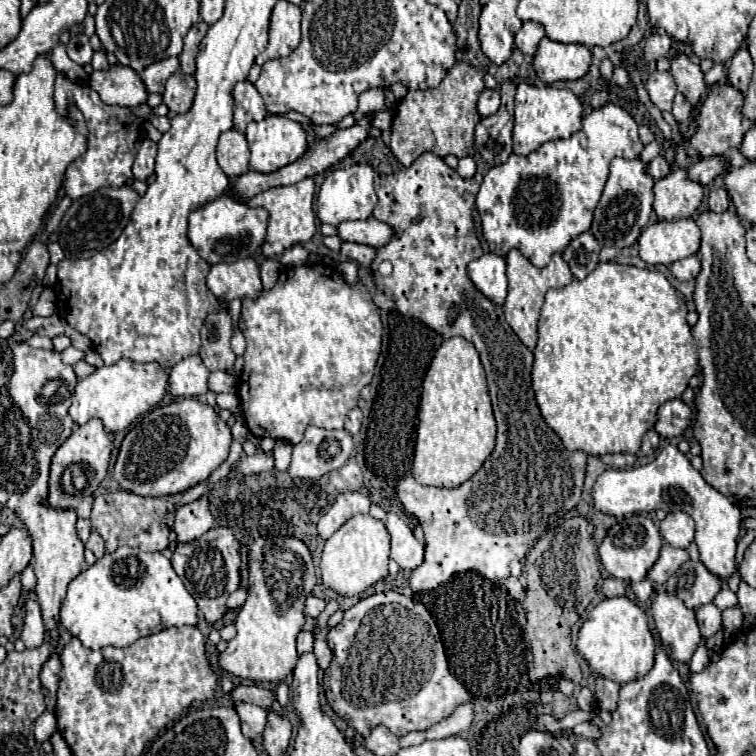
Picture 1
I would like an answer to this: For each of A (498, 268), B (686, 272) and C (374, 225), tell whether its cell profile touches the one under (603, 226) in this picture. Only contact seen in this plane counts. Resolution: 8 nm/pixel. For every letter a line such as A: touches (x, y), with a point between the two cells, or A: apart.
A: apart
B: apart
C: apart

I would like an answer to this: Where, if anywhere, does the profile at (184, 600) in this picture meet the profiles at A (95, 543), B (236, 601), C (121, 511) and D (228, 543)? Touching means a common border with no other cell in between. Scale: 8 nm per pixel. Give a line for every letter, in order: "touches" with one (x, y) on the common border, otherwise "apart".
A: touches (96, 559)
B: apart
C: touches (133, 546)
D: touches (186, 588)

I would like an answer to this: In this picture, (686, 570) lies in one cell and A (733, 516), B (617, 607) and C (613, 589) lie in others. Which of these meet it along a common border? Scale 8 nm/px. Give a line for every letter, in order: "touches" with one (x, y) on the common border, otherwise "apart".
A: touches (709, 571)
B: apart
C: apart

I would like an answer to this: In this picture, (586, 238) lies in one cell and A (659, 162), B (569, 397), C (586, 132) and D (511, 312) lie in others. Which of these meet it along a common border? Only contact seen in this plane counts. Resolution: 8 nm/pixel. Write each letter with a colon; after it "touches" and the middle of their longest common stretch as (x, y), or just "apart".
A: apart
B: touches (587, 274)
C: touches (572, 238)
D: touches (567, 264)

